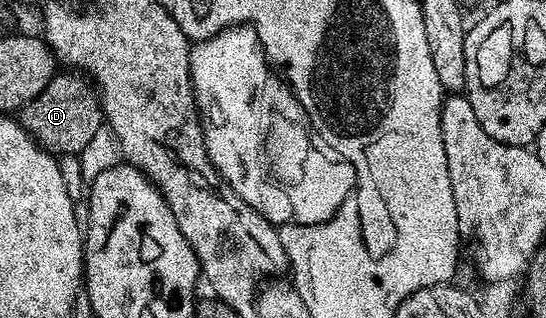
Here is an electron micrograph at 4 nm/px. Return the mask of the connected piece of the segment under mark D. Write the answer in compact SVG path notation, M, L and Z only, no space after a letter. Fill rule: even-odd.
M70 70L65 74L67 76L62 76L62 74L54 75L48 82L48 86L44 86L44 90L40 90L40 94L36 94L36 98L28 101L16 116L23 130L28 133L45 152L50 153L50 155L55 158L82 154L82 151L97 138L98 131L100 131L101 128L103 131L104 128L102 102L98 98L95 85L91 83L85 75L79 74L77 71Z

